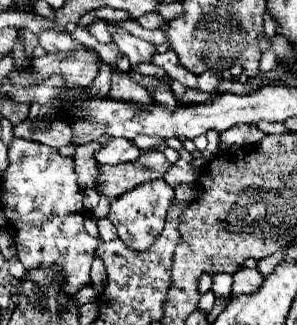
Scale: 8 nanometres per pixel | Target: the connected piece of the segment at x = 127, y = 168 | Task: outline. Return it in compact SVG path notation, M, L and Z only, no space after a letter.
M145 151L135 163L117 165L97 163L95 189L101 191L107 199L115 199L145 181L163 177L169 171L169 167L171 163L161 151Z

